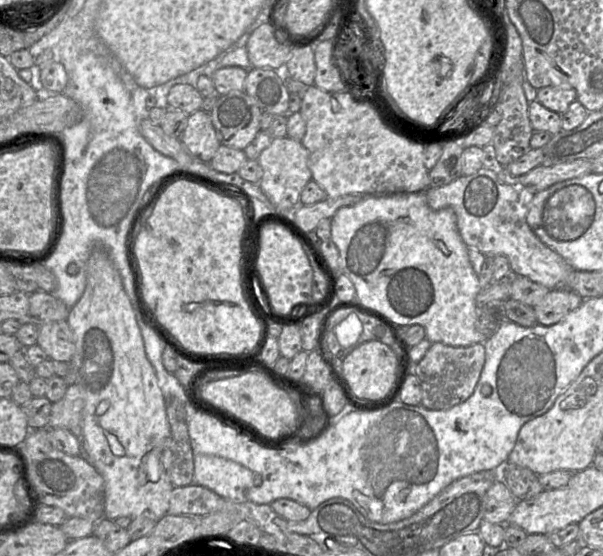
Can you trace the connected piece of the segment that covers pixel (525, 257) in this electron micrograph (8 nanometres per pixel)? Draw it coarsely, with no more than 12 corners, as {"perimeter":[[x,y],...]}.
{"perimeter":[[481,168],[425,191],[467,247],[550,290],[575,269],[527,223],[536,191]]}

